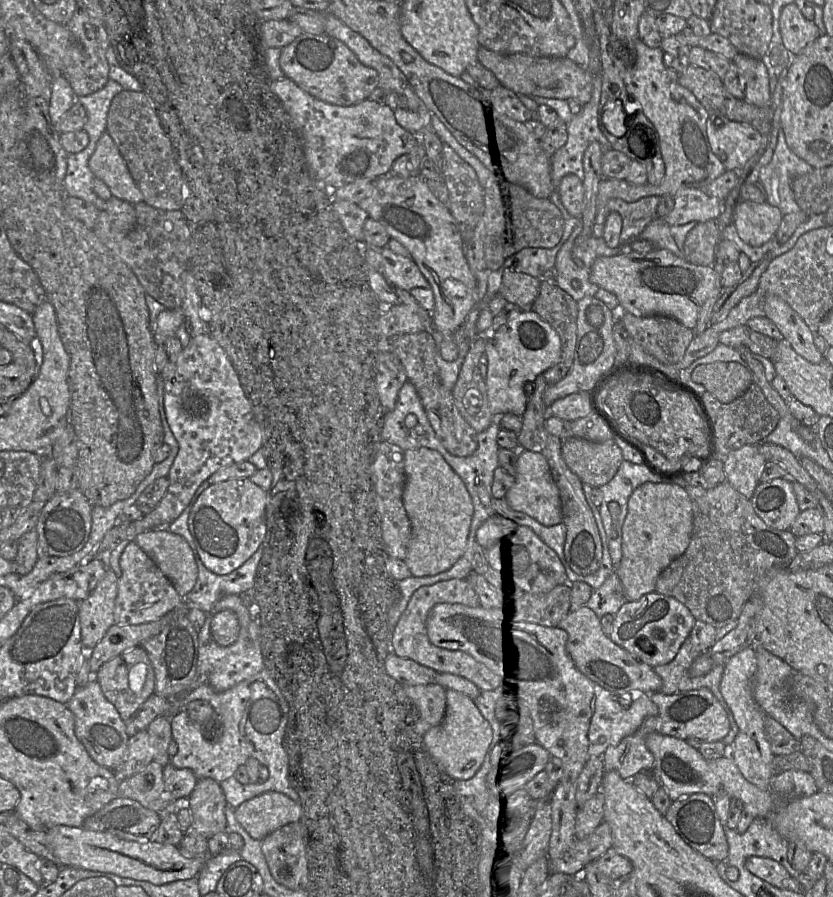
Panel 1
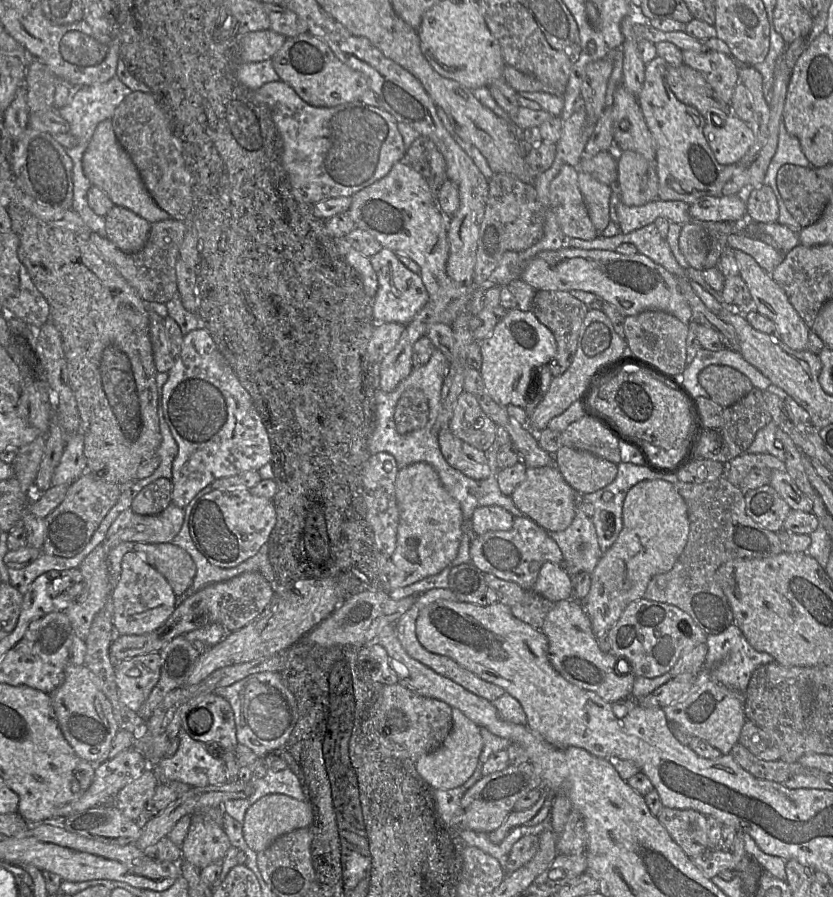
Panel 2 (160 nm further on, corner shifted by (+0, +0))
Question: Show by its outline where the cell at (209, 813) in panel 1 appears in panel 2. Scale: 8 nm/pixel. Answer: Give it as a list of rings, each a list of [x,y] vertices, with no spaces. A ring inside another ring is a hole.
[[[198,813],[191,815],[191,824],[182,845],[182,859],[203,869],[222,861],[230,848],[222,826],[204,819]]]

